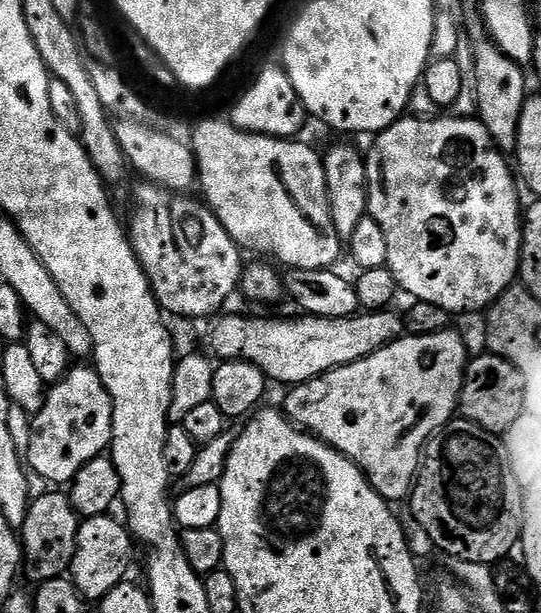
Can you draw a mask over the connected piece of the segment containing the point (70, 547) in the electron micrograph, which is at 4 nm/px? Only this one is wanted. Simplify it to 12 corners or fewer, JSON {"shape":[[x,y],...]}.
{"shape":[[68,494],[30,502],[19,529],[23,571],[40,585],[75,557],[79,516]]}

